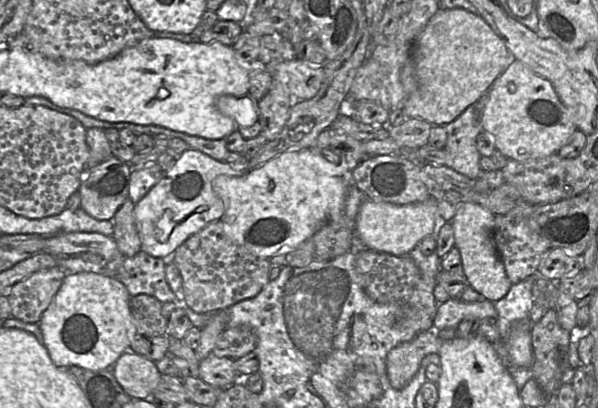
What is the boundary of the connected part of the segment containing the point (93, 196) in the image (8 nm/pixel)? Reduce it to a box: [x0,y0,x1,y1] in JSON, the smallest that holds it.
[81,155,131,220]

